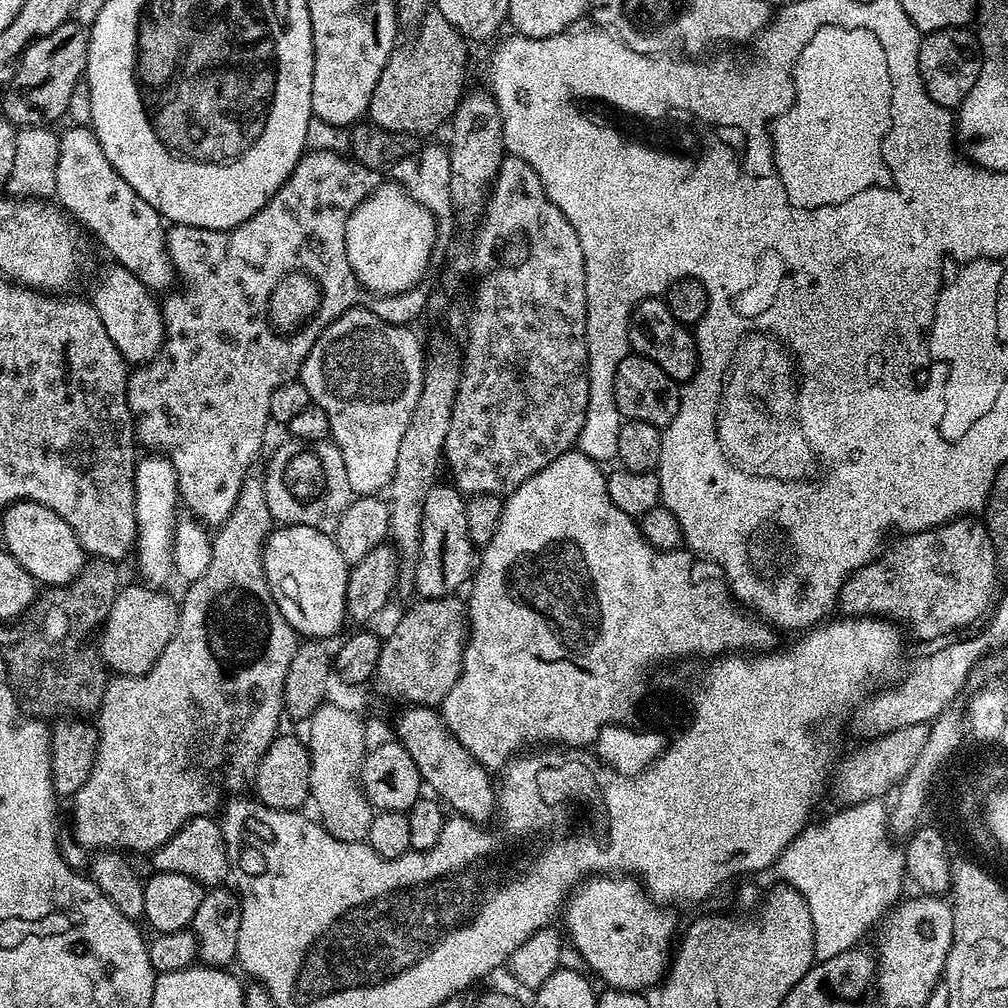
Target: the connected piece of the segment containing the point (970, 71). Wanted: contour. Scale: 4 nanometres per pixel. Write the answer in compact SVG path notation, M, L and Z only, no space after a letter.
M967 27L943 28L929 32L920 41L918 50L918 70L926 86L926 94L938 102L938 106L949 110L959 109L961 102L970 94L974 82L978 82L982 53L975 31Z

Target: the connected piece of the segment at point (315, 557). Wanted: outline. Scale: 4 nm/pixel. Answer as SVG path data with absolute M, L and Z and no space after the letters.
M285 524L269 532L264 541L264 573L270 594L282 610L282 618L304 638L324 642L346 624L344 599L349 567L335 539L314 530L314 526Z

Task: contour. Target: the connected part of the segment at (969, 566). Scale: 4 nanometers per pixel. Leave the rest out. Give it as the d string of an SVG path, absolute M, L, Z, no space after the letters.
M971 515L961 516L959 520L951 520L950 523L927 532L901 535L890 544L891 542L873 557L870 563L864 564L844 581L838 597L838 608L843 611L843 615L891 618L896 622L901 620L902 623L908 624L909 630L918 639L940 642L956 634L951 632L974 623L980 615L983 617L993 607L998 596L996 550L992 545L992 536L988 533L988 525L983 519L973 518Z

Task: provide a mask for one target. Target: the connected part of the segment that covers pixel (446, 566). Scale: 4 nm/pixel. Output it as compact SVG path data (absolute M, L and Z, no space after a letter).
M437 482L426 494L426 506L422 506L420 527L420 553L414 561L416 568L416 596L433 600L443 596L455 596L460 587L469 583L474 572L474 545L470 530L466 530L466 500L459 488L448 482Z

